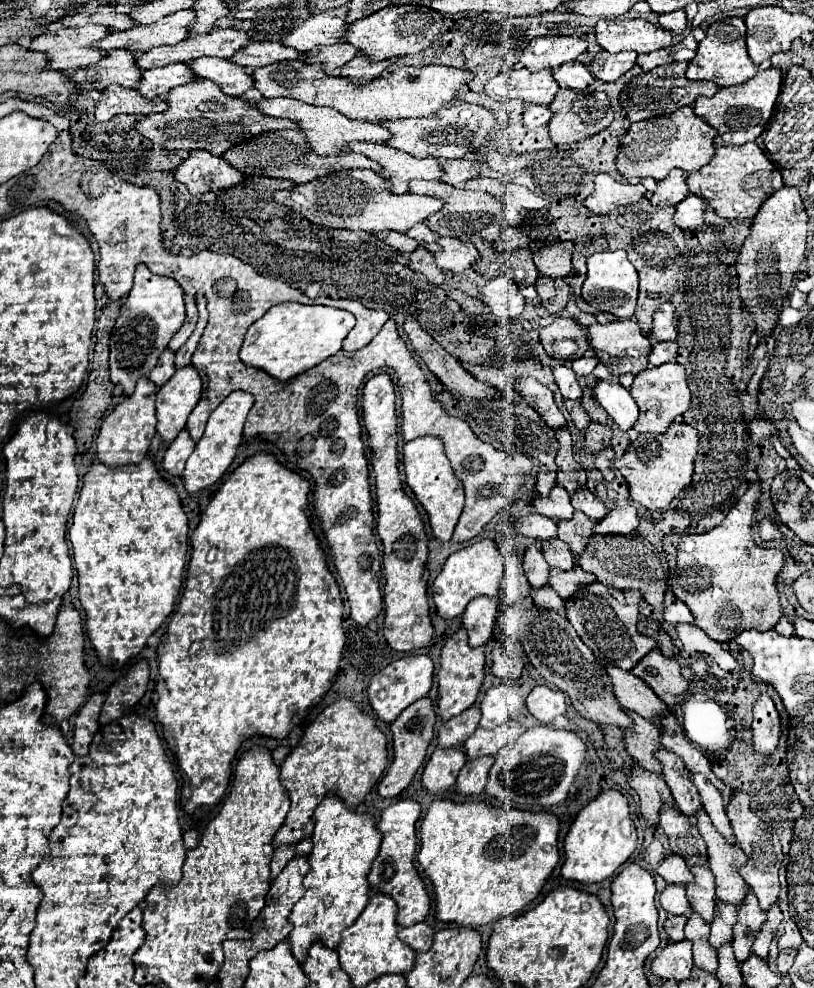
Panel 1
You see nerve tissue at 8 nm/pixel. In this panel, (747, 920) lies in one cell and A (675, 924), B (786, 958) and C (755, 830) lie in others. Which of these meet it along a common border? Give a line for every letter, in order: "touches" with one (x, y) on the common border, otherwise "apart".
A: apart
B: apart
C: touches (758, 901)

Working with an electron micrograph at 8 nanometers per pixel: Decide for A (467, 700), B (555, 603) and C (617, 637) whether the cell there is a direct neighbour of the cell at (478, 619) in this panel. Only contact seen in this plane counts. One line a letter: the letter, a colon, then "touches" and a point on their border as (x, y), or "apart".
A: touches (467, 639)
B: apart
C: apart

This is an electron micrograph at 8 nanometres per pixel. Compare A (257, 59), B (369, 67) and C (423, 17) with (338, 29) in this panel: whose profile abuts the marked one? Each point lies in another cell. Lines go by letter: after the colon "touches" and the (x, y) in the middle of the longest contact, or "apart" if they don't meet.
A: touches (292, 48)
B: apart
C: touches (346, 32)

